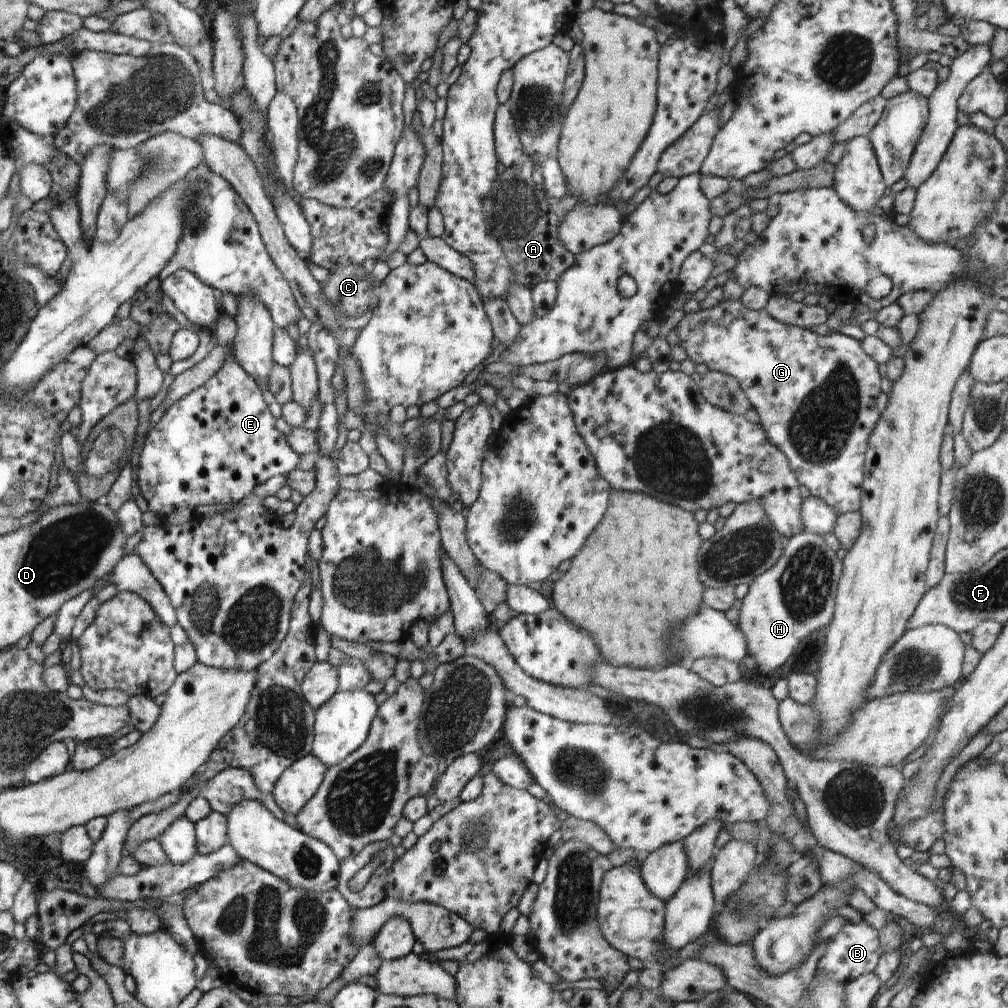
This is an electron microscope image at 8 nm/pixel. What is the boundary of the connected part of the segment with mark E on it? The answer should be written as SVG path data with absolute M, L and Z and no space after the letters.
M225 315L212 333L216 344L223 346L226 356L220 370L204 386L172 405L148 432L139 458L139 489L149 511L163 520L174 510L187 506L195 510L204 504L231 504L251 494L254 486L276 474L290 472L298 466L300 454L294 452L284 434L276 429L275 419L262 398L256 380L233 359L231 353L237 324Z

